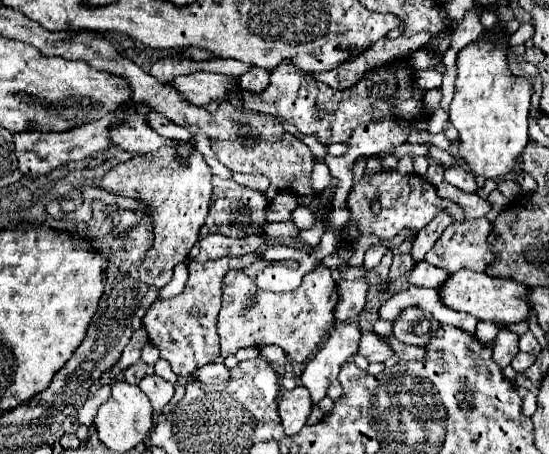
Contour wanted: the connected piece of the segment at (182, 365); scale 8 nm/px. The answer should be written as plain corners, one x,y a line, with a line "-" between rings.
246,254
240,258
218,258
204,264
188,262
188,282
182,294
156,300
152,308
146,312
142,324
148,330
150,342
160,350
160,358
168,360
174,374
190,376
196,368
212,364
220,356
220,338
216,332
218,310
220,310
220,296
222,296
222,278
228,270
246,268
252,262
258,262
260,254

